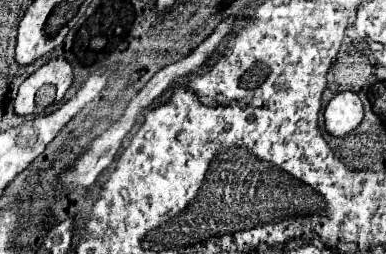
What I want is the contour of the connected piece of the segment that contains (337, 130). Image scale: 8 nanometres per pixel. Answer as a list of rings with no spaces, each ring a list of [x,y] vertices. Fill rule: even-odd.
[[[352,90],[340,92],[328,102],[324,118],[326,118],[326,130],[332,136],[350,134],[364,120],[364,108],[360,96]]]

